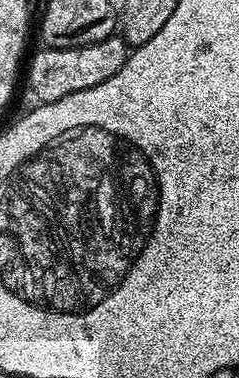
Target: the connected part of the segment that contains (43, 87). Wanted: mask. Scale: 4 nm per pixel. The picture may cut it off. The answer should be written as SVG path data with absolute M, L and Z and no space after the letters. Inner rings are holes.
M121 36L79 48L41 48L41 51L27 62L29 86L33 89L38 103L63 100L63 96L71 96L71 92L83 92L87 88L95 88L95 84L103 84L103 80L111 80L111 76L115 76L115 72L123 68L130 53L130 47Z

